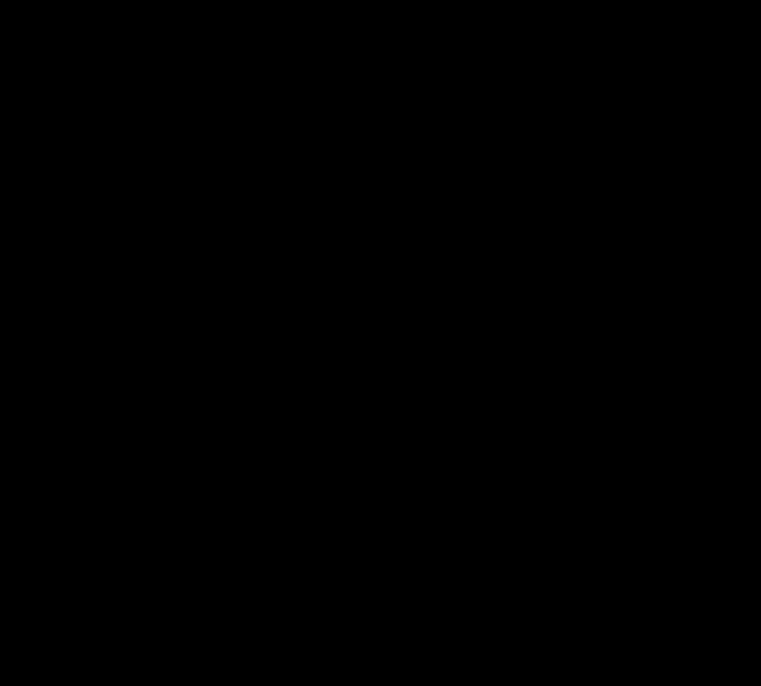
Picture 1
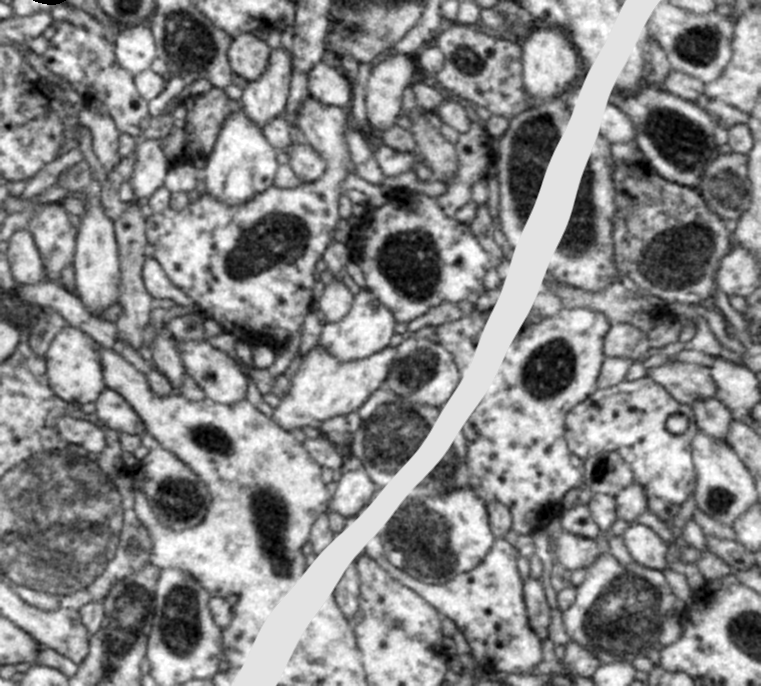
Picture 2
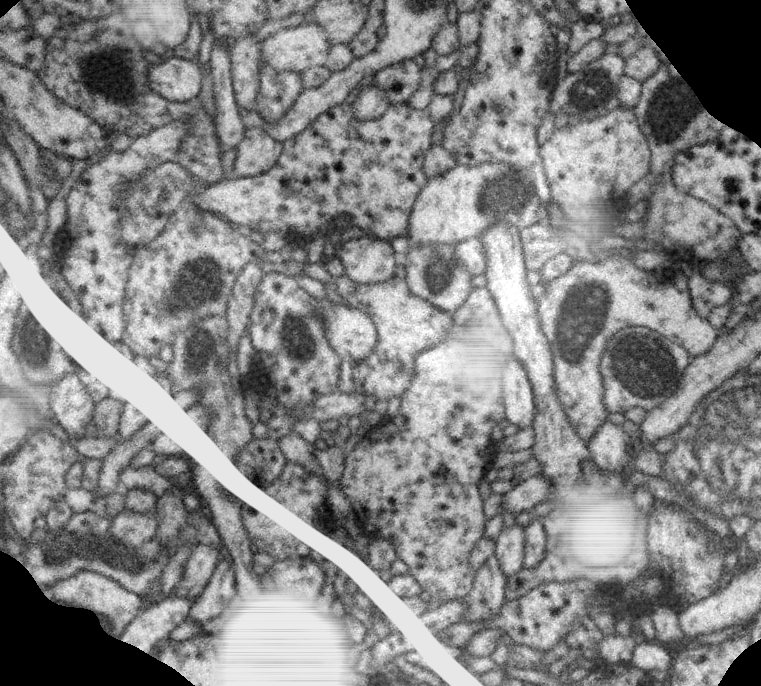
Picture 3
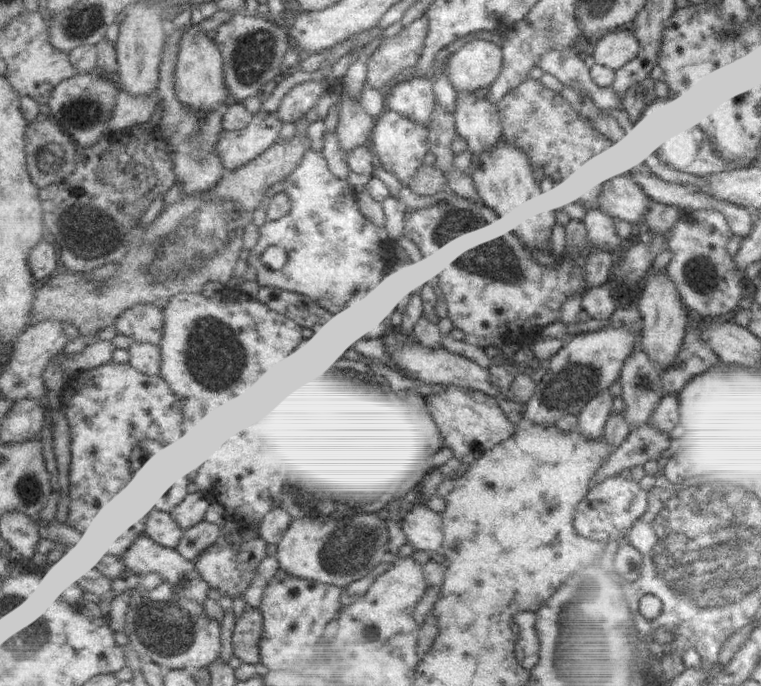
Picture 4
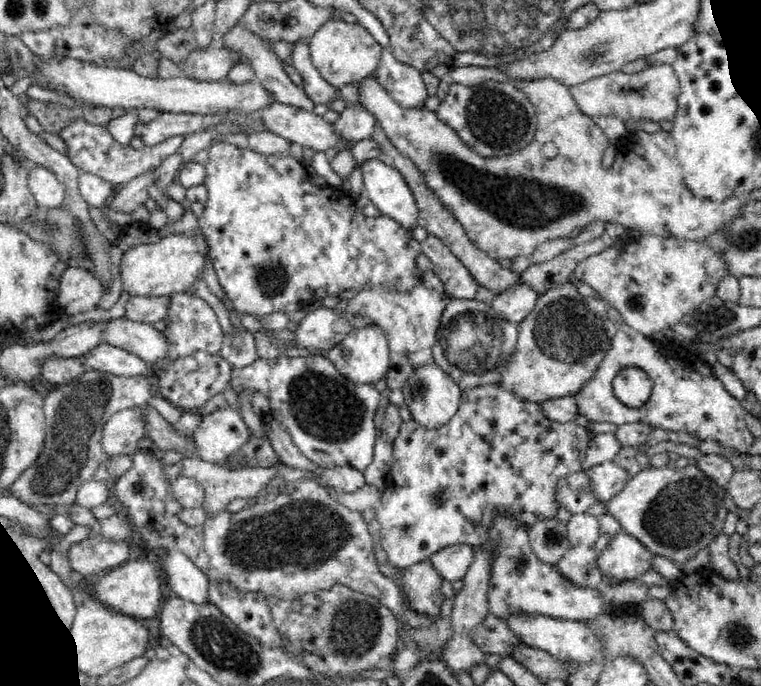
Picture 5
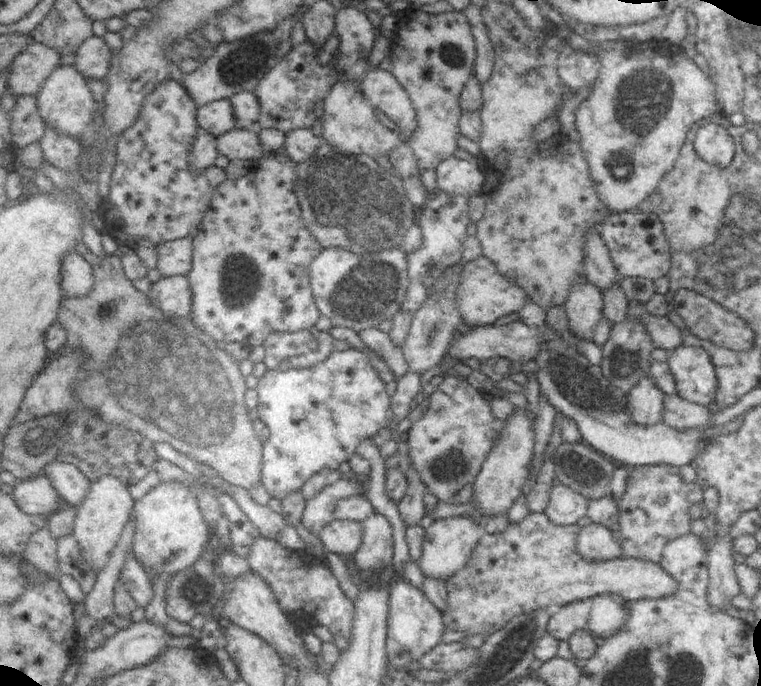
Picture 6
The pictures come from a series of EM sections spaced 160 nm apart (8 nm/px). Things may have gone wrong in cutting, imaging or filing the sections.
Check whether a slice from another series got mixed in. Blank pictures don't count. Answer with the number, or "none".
none

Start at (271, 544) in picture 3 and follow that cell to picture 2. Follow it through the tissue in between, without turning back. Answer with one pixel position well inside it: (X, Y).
(304, 164)

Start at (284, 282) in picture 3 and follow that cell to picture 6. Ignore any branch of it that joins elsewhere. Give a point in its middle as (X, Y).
(318, 416)

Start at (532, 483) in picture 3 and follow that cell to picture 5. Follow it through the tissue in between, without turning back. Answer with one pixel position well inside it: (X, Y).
(355, 122)

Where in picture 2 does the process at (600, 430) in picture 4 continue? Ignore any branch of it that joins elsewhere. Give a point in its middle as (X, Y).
(164, 354)

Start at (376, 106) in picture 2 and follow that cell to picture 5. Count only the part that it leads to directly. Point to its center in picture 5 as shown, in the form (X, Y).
(124, 429)

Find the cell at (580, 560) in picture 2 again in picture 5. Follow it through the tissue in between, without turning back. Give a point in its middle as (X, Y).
(607, 478)

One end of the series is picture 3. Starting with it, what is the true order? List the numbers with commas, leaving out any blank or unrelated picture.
3, 5, 2, 4, 6

